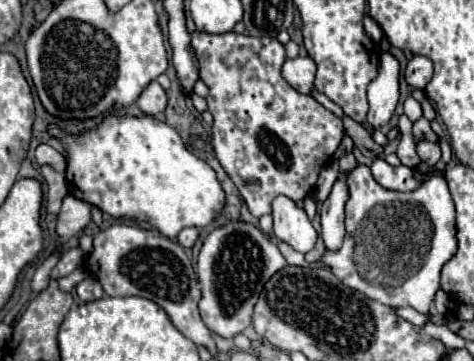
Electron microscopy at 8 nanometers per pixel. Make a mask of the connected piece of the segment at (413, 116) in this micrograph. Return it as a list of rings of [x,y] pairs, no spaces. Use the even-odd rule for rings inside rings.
[[[407,96],[405,100],[405,114],[411,122],[417,122],[421,118],[421,104],[413,96]]]

